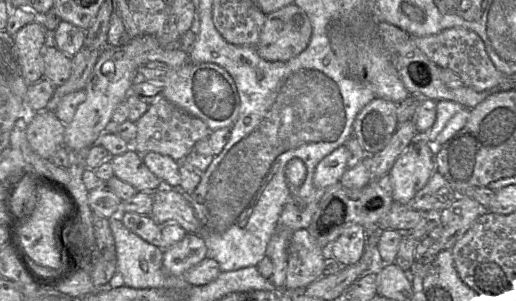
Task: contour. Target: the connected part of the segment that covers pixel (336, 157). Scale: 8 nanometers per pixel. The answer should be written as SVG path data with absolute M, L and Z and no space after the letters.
M341 145L317 164L313 176L316 189L324 191L327 187L340 182L347 169L347 156L346 147Z

